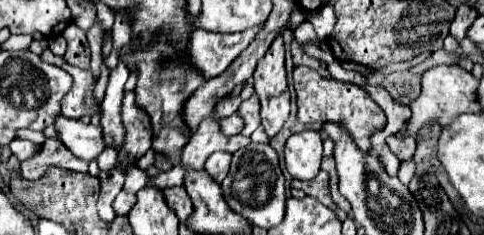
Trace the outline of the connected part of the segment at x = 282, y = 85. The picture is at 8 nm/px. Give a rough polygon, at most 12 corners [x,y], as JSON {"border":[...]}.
{"border":[[282,35],[254,71],[262,125],[272,139],[290,113]]}

